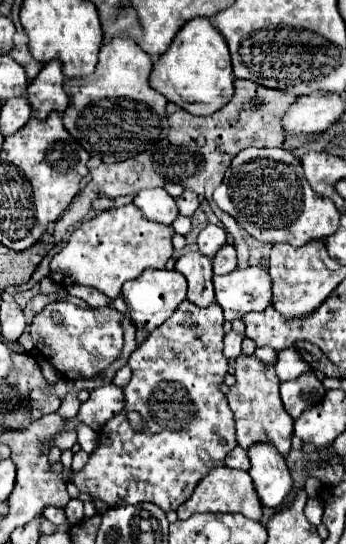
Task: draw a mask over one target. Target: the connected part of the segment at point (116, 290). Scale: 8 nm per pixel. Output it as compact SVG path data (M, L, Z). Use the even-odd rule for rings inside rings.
M134 205L102 211L94 219L84 221L68 239L66 247L54 255L50 263L50 277L64 287L64 283L90 285L116 299L126 281L140 277L146 269L164 269L170 259L174 229L146 221Z

